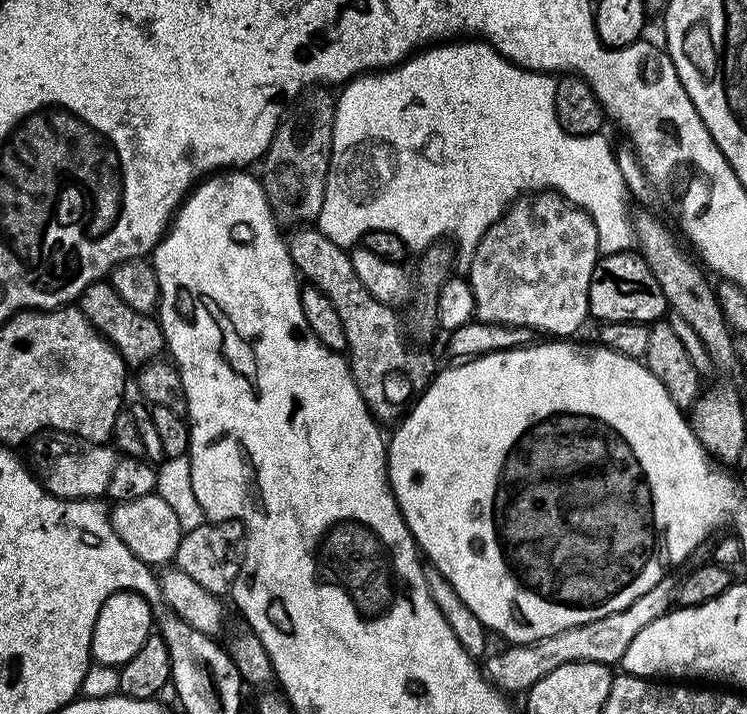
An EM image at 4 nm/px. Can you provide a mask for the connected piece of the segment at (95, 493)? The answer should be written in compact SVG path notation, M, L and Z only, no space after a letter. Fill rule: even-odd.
M40 434L31 441L32 468L40 484L60 500L96 500L103 497L110 486L110 474L118 459L115 447L107 443L80 446L77 452L64 452L63 439L52 434Z

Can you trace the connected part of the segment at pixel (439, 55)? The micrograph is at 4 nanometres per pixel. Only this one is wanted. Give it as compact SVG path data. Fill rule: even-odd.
M456 38L451 42L436 42L431 46L421 47L407 60L402 60L393 67L369 70L347 81L342 91L344 93L336 96L332 157L326 178L326 198L322 198L322 210L318 221L319 230L326 238L339 241L340 232L393 232L406 247L413 248L416 254L420 254L424 249L448 238L444 236L452 232L453 238L456 239L455 247L458 249L459 259L461 256L464 262L468 262L471 261L478 242L482 242L486 230L490 230L490 226L498 222L498 218L510 207L513 200L521 194L551 190L559 192L570 203L583 208L588 217L596 223L601 253L627 252L633 247L634 216L631 211L628 213L630 193L627 185L624 184L622 170L618 170L616 165L613 145L608 145L604 134L575 136L561 126L554 106L556 80L551 75L531 72L528 68L519 68L517 64L510 63L504 55L491 48L483 39Z

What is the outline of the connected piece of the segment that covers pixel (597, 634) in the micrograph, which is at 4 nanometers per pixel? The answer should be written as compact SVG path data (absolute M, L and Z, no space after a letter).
M665 576L646 594L640 595L626 610L616 611L606 618L595 619L594 622L550 635L536 643L509 645L496 654L491 653L484 662L485 675L500 691L513 694L512 692L528 691L542 676L570 662L594 661L609 666L615 665L619 663L622 654L626 652L626 646L639 630L654 622L655 618L668 614L674 598L675 585L675 579Z

